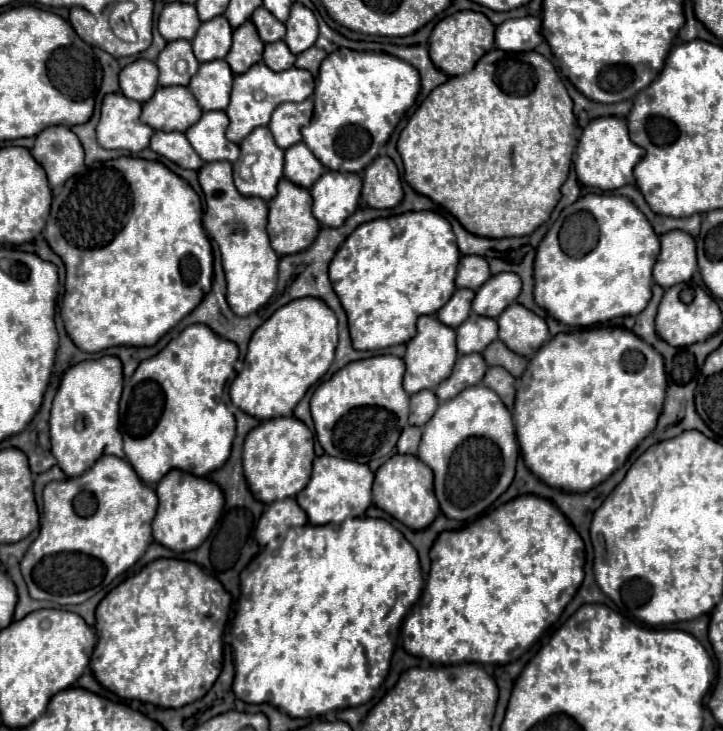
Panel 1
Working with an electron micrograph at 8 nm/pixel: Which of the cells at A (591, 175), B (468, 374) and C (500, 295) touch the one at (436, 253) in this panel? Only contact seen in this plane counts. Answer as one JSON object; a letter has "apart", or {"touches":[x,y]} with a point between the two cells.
{"A":"apart","B":"apart","C":"apart"}

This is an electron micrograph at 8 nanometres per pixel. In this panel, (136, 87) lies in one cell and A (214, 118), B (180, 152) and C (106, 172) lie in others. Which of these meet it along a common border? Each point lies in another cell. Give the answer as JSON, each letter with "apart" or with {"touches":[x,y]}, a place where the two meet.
{"A":"apart","B":"apart","C":"apart"}

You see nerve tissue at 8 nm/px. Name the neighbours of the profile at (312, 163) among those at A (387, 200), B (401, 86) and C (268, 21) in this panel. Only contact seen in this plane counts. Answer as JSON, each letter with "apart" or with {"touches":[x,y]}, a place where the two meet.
{"A":"apart","B":{"touches":[314,154]},"C":"apart"}

